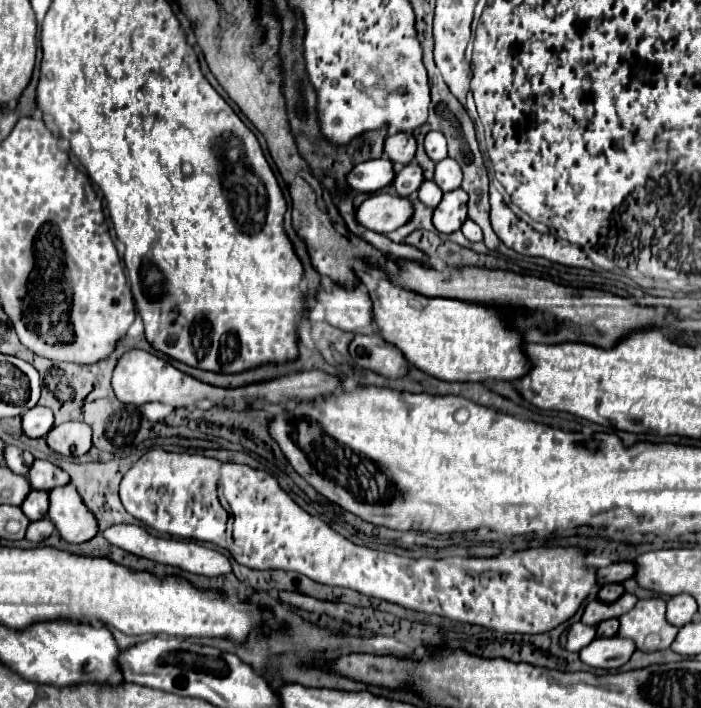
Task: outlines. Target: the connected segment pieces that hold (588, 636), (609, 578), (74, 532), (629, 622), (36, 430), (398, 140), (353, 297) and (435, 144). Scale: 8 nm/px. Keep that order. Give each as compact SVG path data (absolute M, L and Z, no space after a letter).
M576 622L570 626L568 632L562 634L560 644L562 648L570 650L570 652L580 652L584 646L588 646L592 640L596 638L596 628L594 626L586 626L582 622Z
M618 562L610 564L606 568L598 570L598 584L610 584L610 582L624 582L636 574L634 562Z
M74 484L58 486L50 492L48 518L54 522L60 536L70 544L88 542L98 534L98 520L82 502Z
M662 598L638 600L630 612L622 614L618 636L634 640L642 652L670 648L678 634L678 628L666 620L664 612L666 602Z
M34 406L22 418L24 434L30 436L30 438L46 436L50 432L52 424L54 424L54 414L52 414L50 408L44 408L44 406Z
M398 132L386 138L384 152L392 162L398 164L410 164L416 154L416 138L408 132Z
M334 284L330 290L320 288L316 300L326 306L326 322L352 332L352 334L374 334L372 302L362 284L352 288Z
M428 132L426 134L426 140L424 140L424 148L426 148L426 154L434 160L434 162L440 162L448 156L446 152L446 138L442 132Z

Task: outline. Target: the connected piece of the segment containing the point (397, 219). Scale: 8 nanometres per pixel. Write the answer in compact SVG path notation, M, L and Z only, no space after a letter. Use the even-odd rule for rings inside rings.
M386 192L374 194L364 200L362 206L356 210L356 220L378 234L388 234L410 222L412 214L414 206L410 198Z

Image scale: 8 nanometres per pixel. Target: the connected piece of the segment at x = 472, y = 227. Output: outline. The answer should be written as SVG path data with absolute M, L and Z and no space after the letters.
M470 218L462 224L462 232L464 232L464 236L466 236L468 240L472 240L472 242L480 242L480 240L482 240L482 230L480 230L480 226L478 226L476 222L472 222Z

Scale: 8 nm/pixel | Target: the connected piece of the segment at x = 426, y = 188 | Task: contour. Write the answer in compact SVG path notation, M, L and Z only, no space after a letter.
M432 180L422 182L422 186L418 188L418 200L424 202L426 206L432 206L432 208L436 208L436 206L440 204L442 194L444 194L444 192L442 192L442 190L436 186L436 182L432 182Z

